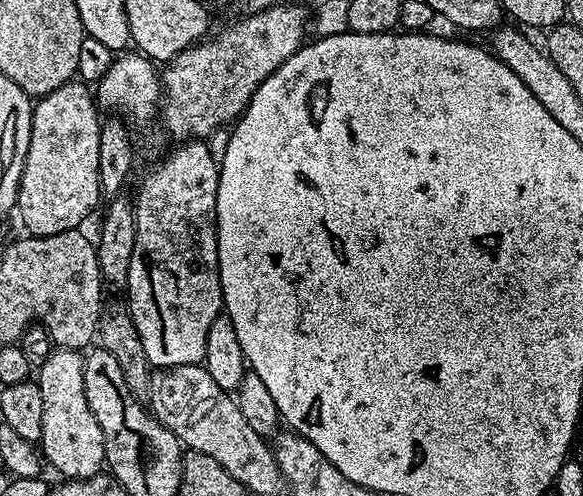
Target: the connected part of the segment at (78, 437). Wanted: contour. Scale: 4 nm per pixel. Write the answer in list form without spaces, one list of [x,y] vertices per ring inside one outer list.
[[[55,347],[49,358],[36,372],[36,382],[44,398],[44,426],[40,452],[45,463],[50,464],[66,480],[87,480],[99,475],[106,463],[104,430],[96,422],[96,414],[84,398],[85,355],[76,348]]]

